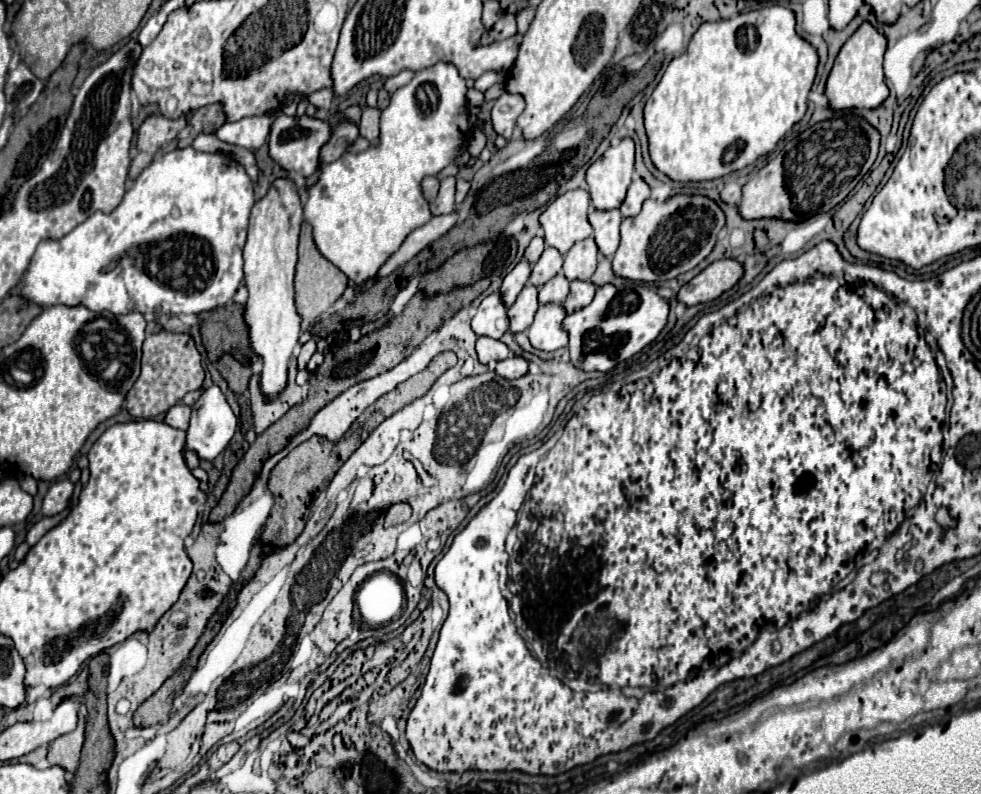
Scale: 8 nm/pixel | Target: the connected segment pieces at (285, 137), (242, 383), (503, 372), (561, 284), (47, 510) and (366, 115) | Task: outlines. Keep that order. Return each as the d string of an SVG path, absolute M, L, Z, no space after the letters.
M280 114L270 130L270 156L286 170L296 170L302 176L312 176L316 168L320 166L320 148L324 146L324 140L328 140L328 128L330 120L320 120L312 116L298 116L290 118L286 114Z
M224 354L220 360L218 360L218 370L220 374L224 376L224 380L228 382L230 390L234 394L244 394L248 390L248 382L252 378L252 368L240 364L238 360L234 360L230 354Z
M512 354L512 356L508 356L508 360L498 362L496 372L498 372L502 378L512 380L512 378L520 378L520 376L524 376L524 374L528 372L528 366L530 366L530 362L528 362L526 358Z
M556 274L552 280L548 280L542 290L540 290L540 304L548 304L548 302L564 302L566 296L570 292L570 280L564 274Z
M70 480L54 482L50 486L50 490L48 490L48 494L44 496L44 504L42 504L44 516L56 516L56 514L60 514L66 508L68 498L72 496L72 490L74 490L74 484Z
M366 106L358 126L360 135L366 138L371 146L377 146L379 144L380 113L381 111L378 108Z

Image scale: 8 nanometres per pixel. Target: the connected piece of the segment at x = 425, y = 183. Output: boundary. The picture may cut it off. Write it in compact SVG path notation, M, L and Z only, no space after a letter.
M426 177L423 179L421 186L424 198L430 202L436 198L440 182L436 177Z

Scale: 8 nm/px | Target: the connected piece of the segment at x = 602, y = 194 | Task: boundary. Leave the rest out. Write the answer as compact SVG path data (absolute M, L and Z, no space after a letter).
M624 138L618 146L610 146L588 170L590 198L598 210L618 208L632 182L634 172L634 140Z

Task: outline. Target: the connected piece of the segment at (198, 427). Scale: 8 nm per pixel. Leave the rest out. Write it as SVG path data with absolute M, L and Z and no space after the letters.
M214 384L204 390L192 408L190 428L186 432L186 448L196 450L202 460L214 460L232 440L238 420Z

